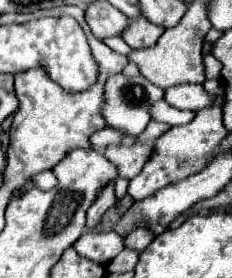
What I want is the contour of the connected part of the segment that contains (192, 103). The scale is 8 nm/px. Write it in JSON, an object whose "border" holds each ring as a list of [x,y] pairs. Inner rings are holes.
{"border":[[[176,85],[174,89],[166,89],[164,99],[176,109],[188,109],[188,111],[206,109],[216,101],[216,97],[206,93],[202,85]]]}

